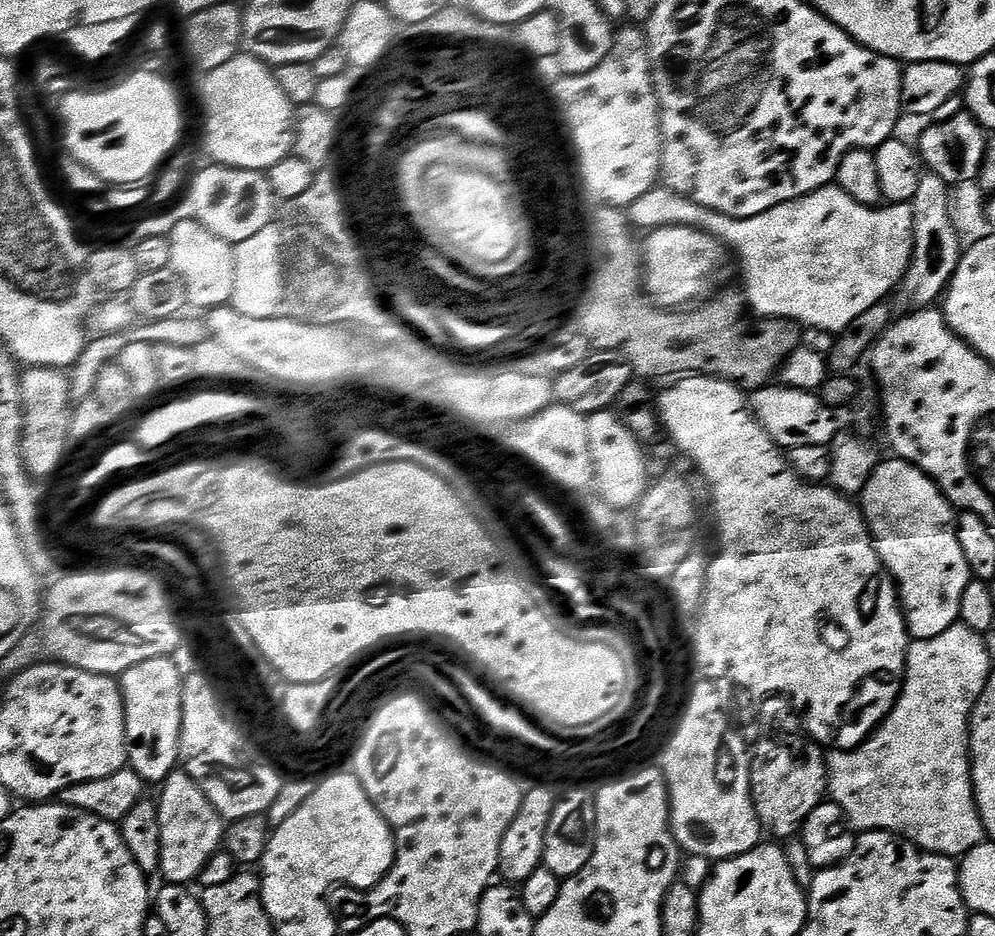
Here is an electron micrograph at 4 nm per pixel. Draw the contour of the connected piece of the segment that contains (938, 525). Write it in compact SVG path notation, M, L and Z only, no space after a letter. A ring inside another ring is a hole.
M899 458L891 459L876 465L858 503L876 541L880 561L896 582L909 637L938 638L959 621L962 596L974 579L958 542L958 516L954 505L921 468Z

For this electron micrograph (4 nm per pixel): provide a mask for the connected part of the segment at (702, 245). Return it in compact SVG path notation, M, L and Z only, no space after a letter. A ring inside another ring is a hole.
M653 228L647 236L648 241L643 241L642 244L643 287L655 303L669 310L680 310L713 295L717 287L716 275L724 268L726 248L721 241L707 232L701 232L699 228Z

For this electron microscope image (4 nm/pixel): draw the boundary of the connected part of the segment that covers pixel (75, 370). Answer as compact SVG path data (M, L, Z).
M181 314L174 318L140 322L118 333L93 335L70 369L70 390L72 391L73 401L84 402L95 397L98 374L102 374L102 370L106 370L106 366L117 363L122 350L126 350L126 346L130 346L130 342L146 342L147 344L161 344L162 346L194 346L209 339L210 329L207 323L201 317L199 320L196 316L188 315Z

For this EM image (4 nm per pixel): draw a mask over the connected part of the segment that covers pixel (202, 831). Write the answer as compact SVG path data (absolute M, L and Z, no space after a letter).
M183 770L171 772L159 785L158 826L162 826L162 854L159 875L164 884L188 886L199 881L202 870L216 852L221 851L226 831L226 821L206 798L204 791Z

